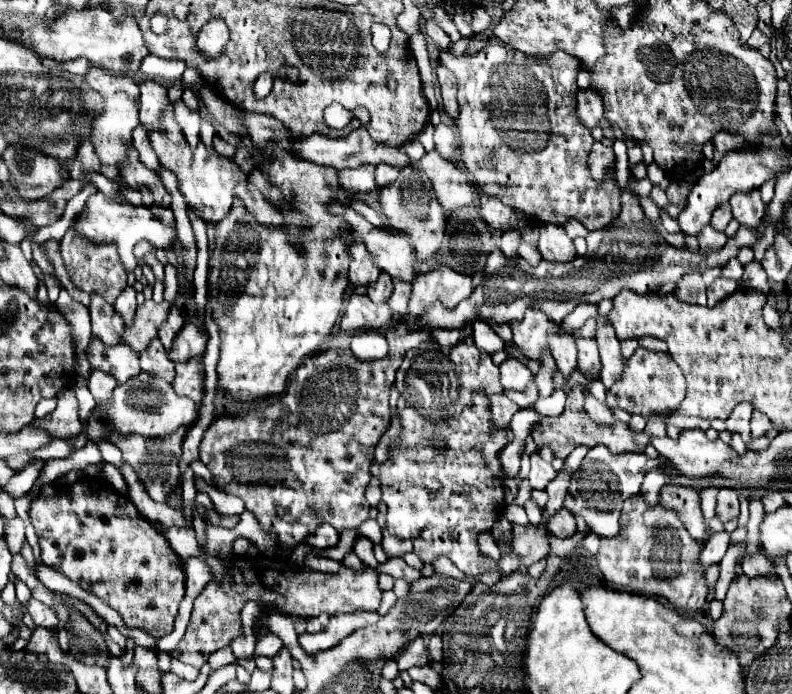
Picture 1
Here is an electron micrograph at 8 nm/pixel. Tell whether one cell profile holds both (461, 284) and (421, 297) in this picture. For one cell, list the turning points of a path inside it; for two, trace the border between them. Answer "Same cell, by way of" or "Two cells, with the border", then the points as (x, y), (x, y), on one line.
Same cell, by way of (441, 291)

